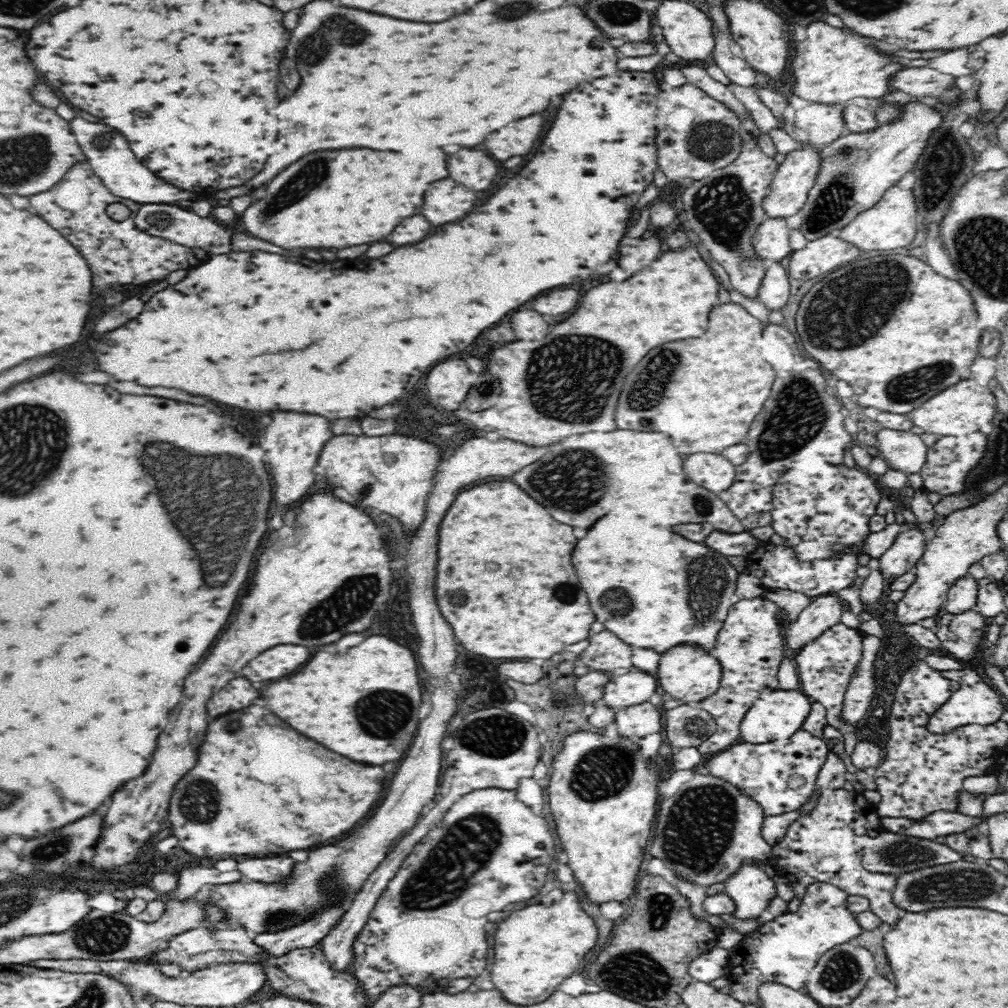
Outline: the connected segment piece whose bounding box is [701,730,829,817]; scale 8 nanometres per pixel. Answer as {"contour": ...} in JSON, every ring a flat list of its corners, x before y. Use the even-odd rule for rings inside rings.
{"contour":[[798,730,793,736,785,739,772,740,765,744,750,744,740,741,732,747,726,747,723,751,714,755,708,755,701,765,706,768,706,774,724,780,735,786,744,796,755,800,764,811,766,816,778,816,784,812,798,810,814,790,818,769,822,766,828,752,823,738,813,736,804,730]]}

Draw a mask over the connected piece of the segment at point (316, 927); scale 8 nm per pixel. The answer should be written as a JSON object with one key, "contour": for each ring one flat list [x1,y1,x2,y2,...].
{"contour":[[328,908,312,916,312,920,304,920,294,928,286,928,282,932,266,932,254,935,252,942,262,949,261,956,280,958,297,949,313,948,321,942,328,931,335,926,344,914,341,908]]}

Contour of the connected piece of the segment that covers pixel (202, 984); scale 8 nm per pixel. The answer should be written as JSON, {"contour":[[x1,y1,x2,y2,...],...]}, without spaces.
{"contour":[[40,958,40,960,32,961,30,964,36,967,48,968,52,970,64,970,70,972,92,972,104,973,104,975,112,975,124,983,128,983,128,987,134,993,134,1000,140,1000,142,992,151,992,154,994,155,1000,170,1001,181,1005,208,1005,209,1007,227,1007,236,1006,236,1004,246,1004,251,996,259,992,266,982,266,971,264,971,264,963,256,960,240,961,231,963,220,963,198,970,192,974,182,972,175,979,167,979,160,973,158,967,148,963,138,961,125,960,92,960,79,958]]}

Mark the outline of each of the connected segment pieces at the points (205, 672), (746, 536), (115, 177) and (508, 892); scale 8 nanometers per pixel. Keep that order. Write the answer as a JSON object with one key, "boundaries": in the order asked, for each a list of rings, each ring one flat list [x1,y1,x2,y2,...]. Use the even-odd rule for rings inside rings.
{"boundaries":[[[328,482,328,486,302,498,284,516,284,526,268,536,240,610,236,610,204,662,186,678,180,704,172,708,168,724,158,736,150,766,114,794,94,856,96,866,122,866,134,860,138,848,144,848,162,828,162,820,168,820,172,788,196,764,196,750,208,728,206,702,236,678,240,668,278,644,332,644,350,632,370,628,374,616,390,598,394,572,382,529,362,510,342,500,336,485]],[[713,529,703,540,704,544,724,556,748,556,759,544,748,530,742,532,726,532]],[[86,115,70,120,70,125,72,125,72,134,76,135,78,145,82,147,86,155,85,160,90,163,93,173,102,179,115,196,140,204,168,204,168,202,199,198,195,192,186,192,184,189,176,188,174,184,168,184,166,180,160,180,156,173,148,169,143,161,136,157,128,139,118,129,101,121,91,122]],[[492,787,492,788,483,788,483,789,482,789,482,790,475,790,475,791,472,791,472,792,469,792,469,793,468,793,468,794,467,794,467,795,464,795,464,796,462,796,462,798,460,798,460,800,458,800,458,802,456,802,456,804,454,804,454,806,452,806,452,808,450,808,450,810,448,810,448,812,446,812,446,816,444,816,444,818,442,818,442,820,440,820,440,824,436,824,436,826,432,826,432,828,430,828,430,832,428,832,428,836,426,836,426,838,424,838,424,840,419,840,419,841,418,841,418,844,415,844,415,845,414,845,414,846,413,846,413,849,412,849,412,850,411,850,411,851,410,851,410,856,407,856,407,857,406,857,406,858,405,858,405,859,404,859,404,860,403,860,403,863,402,863,402,864,401,864,401,865,400,865,400,868,399,868,399,869,398,869,398,872,396,872,396,874,395,874,395,875,394,875,394,878,391,878,391,879,390,879,390,880,389,880,389,881,388,881,388,884,387,884,387,887,386,887,386,888,385,888,385,889,384,889,384,890,383,890,383,894,382,894,382,898,380,898,380,899,378,899,378,902,377,902,377,903,376,903,376,906,375,906,375,907,374,907,374,910,371,910,371,915,370,915,370,918,368,918,368,922,367,922,367,923,366,923,366,926,364,926,364,930,362,930,362,932,360,932,360,934,359,934,359,935,358,935,358,940,356,940,356,942,355,942,355,943,354,943,354,951,355,951,355,956,354,956,354,958,353,958,353,964,352,964,352,966,354,966,354,969,353,969,353,970,354,970,354,972,353,972,353,973,354,973,354,975,356,975,356,978,358,978,358,979,360,979,360,983,362,983,362,987,364,987,364,991,366,991,366,995,368,995,368,999,370,999,370,1006,372,1006,372,1004,373,1004,373,1002,374,1002,374,1000,376,1000,376,997,377,997,377,996,378,996,378,995,379,995,379,994,380,994,380,993,381,993,381,992,382,992,382,991,383,991,383,990,384,990,384,989,385,989,385,988,388,988,388,987,391,987,391,986,392,986,392,985,393,985,393,984,400,984,400,983,406,983,406,984,410,984,410,985,412,985,412,987,414,987,414,988,415,988,415,989,418,989,418,990,419,990,419,991,420,991,420,990,424,990,424,988,432,988,432,984,436,984,436,982,438,982,438,979,440,979,440,980,442,980,442,978,448,978,448,980,452,980,452,979,453,979,453,978,462,978,462,977,463,977,463,976,471,976,471,977,473,977,473,978,474,978,474,977,476,977,476,976,478,976,478,975,479,975,479,974,480,974,480,972,482,972,482,970,484,970,484,968,486,968,486,966,488,966,488,952,490,952,490,946,488,946,488,938,486,938,486,924,488,924,488,914,490,914,490,912,492,912,492,908,504,908,504,906,508,906,508,904,516,904,516,902,524,902,524,900,528,900,528,898,532,898,532,896,534,896,534,894,536,894,536,892,538,892,538,890,540,890,540,888,542,888,542,886,546,886,546,887,547,887,547,886,548,886,548,885,549,885,549,884,550,884,550,883,551,883,551,882,548,882,548,881,547,881,547,880,546,880,546,870,548,870,548,866,550,866,550,862,553,862,553,860,554,860,554,858,555,858,555,854,554,854,554,852,556,852,556,848,555,848,555,847,554,847,554,832,552,832,552,828,551,828,551,827,550,827,550,823,548,823,548,821,546,821,546,820,544,820,544,818,543,818,543,817,542,817,542,818,540,818,540,816,536,816,536,814,532,814,532,810,530,810,530,806,526,806,526,804,524,804,524,802,520,802,520,800,518,800,518,796,516,796,516,789,512,789,512,790,506,790,506,789,503,789,503,788,496,788,496,787],[534,860,540,860,540,862,544,862,544,864,548,864,548,866,546,866,546,868,540,868,540,870,544,870,544,872,542,872,542,874,534,874,534,876,524,876,524,874,522,874,522,876,516,876,516,868,520,868,520,866,524,866,524,864,528,864,528,862,534,862]]]}

